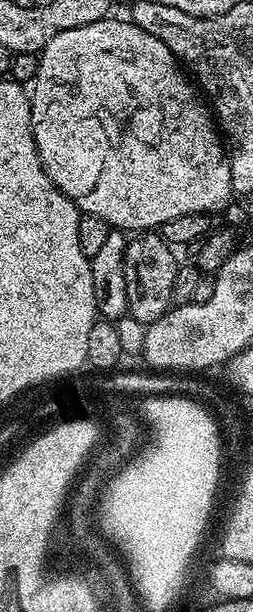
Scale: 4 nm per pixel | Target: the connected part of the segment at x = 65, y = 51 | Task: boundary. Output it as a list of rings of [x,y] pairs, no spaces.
[[[106,17],[91,24],[79,25],[78,28],[64,29],[51,37],[39,52],[37,75],[31,82],[29,104],[35,145],[47,177],[51,177],[53,184],[76,205],[78,211],[99,217],[107,221],[110,228],[126,233],[145,233],[150,229],[160,228],[161,224],[171,221],[171,217],[183,217],[187,213],[209,215],[213,211],[223,210],[233,199],[233,174],[226,144],[215,126],[214,116],[206,100],[199,94],[198,88],[191,82],[179,60],[173,56],[171,49],[167,49],[160,34],[153,32],[152,35],[133,23],[113,18]]]

